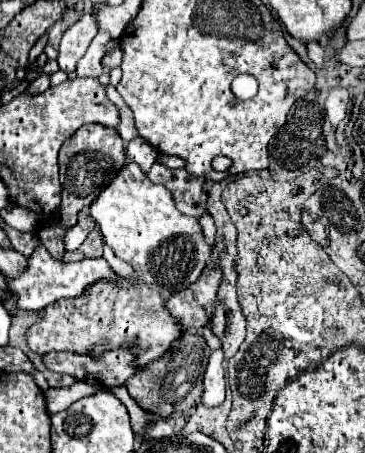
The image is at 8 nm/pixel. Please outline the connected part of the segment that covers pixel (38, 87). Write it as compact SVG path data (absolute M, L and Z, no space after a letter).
M42 72L42 74L28 86L28 94L42 94L42 92L48 90L48 86L50 86L50 76Z

